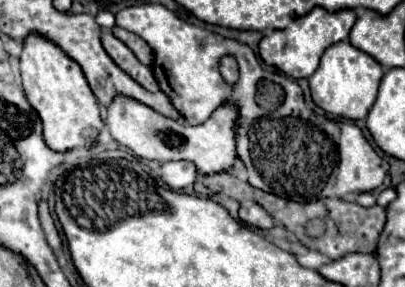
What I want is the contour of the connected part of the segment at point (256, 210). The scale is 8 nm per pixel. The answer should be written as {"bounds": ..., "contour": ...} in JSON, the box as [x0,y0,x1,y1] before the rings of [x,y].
{"bounds":[239,204,273,230],"contour":[[[251,204],[247,208],[241,208],[239,218],[253,228],[261,228],[261,230],[271,230],[273,228],[273,218],[259,204]]]}

